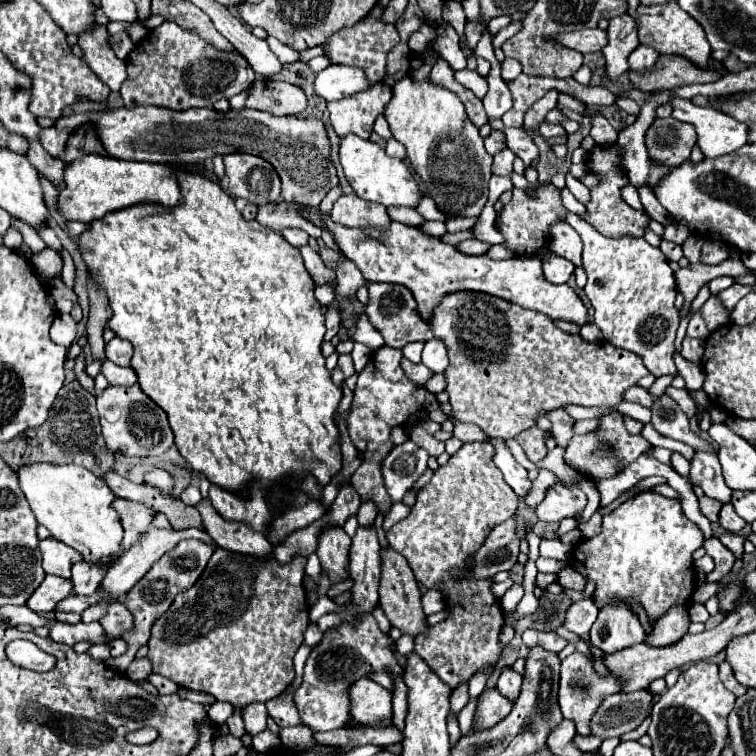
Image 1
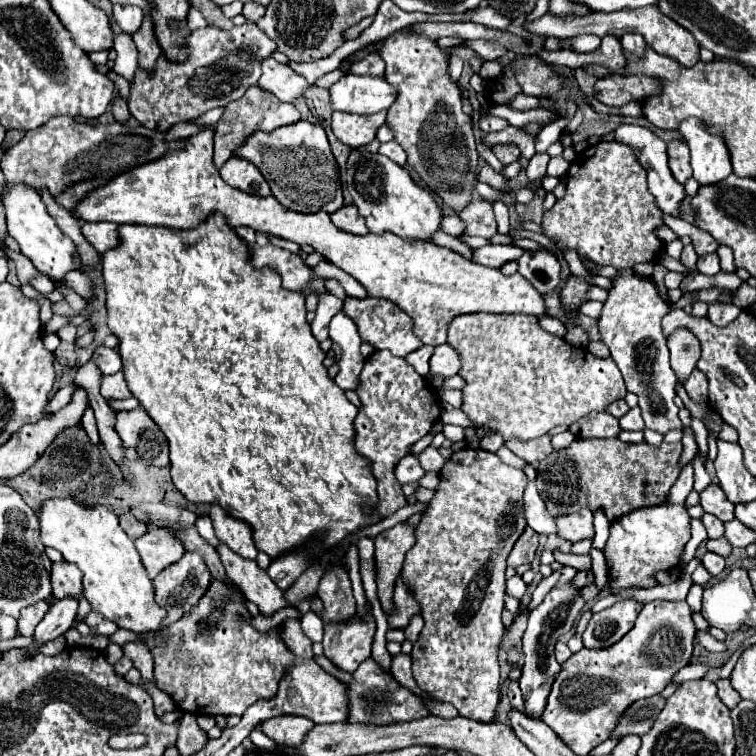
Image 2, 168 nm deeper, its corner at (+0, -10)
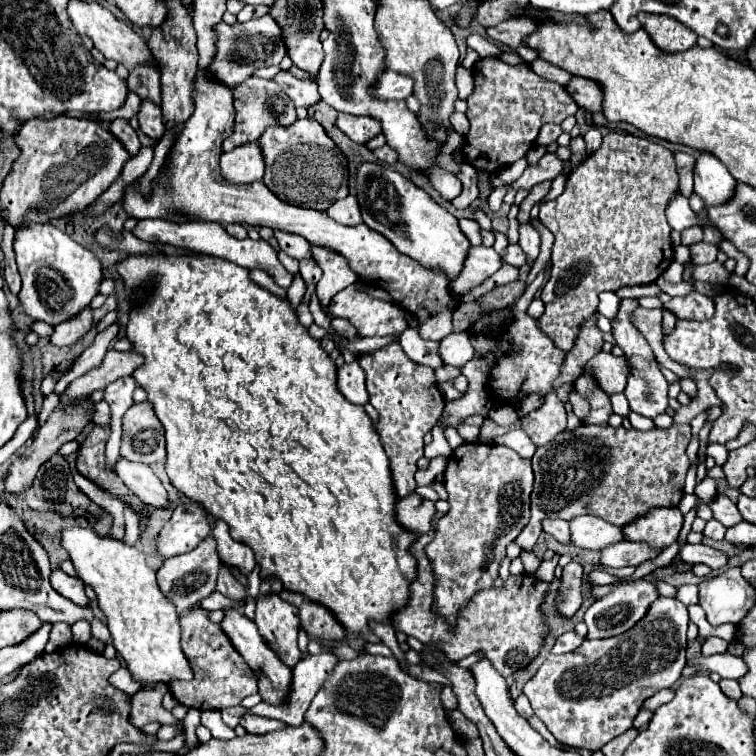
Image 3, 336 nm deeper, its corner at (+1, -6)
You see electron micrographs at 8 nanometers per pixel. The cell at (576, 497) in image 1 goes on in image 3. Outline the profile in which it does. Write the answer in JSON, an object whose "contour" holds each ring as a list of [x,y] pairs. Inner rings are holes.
{"contour":[[[579,516],[569,524],[571,524],[571,540],[579,548],[603,550],[605,546],[625,540],[623,528],[617,528],[595,516]]]}

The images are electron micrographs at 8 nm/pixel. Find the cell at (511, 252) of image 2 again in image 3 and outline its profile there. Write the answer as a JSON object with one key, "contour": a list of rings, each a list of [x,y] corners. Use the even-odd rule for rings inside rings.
{"contour":[[[515,244],[515,246],[507,246],[505,262],[507,262],[507,264],[511,264],[511,266],[521,268],[521,266],[525,266],[525,264],[527,264],[527,262],[525,262],[525,252],[523,252],[517,244]]]}

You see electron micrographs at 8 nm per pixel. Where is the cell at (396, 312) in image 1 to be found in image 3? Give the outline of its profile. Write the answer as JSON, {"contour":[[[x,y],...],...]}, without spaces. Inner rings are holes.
{"contour":[[[355,284],[335,294],[329,310],[333,316],[349,320],[359,336],[389,336],[407,328],[405,312],[397,304],[371,298]]]}

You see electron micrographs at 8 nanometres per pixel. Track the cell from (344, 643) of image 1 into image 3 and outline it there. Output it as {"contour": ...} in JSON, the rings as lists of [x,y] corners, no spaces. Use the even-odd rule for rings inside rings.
{"contour":[[[245,712],[239,720],[239,724],[247,730],[247,734],[267,734],[267,732],[273,732],[273,730],[281,730],[281,728],[287,728],[283,722],[279,720],[269,720],[269,718],[261,718],[261,716],[255,716],[255,714],[249,714]]]}

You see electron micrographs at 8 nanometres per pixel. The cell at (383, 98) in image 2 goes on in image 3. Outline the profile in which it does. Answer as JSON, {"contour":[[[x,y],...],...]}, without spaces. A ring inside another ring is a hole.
{"contour":[[[387,70],[373,86],[373,94],[377,94],[377,98],[407,98],[413,94],[413,78]]]}

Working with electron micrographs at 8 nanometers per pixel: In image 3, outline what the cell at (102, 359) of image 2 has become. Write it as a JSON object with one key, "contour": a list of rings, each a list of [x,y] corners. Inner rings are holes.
{"contour":[[[113,322],[111,326],[107,326],[105,330],[101,330],[101,332],[95,336],[95,342],[73,362],[73,368],[65,374],[65,378],[61,378],[61,380],[55,384],[55,390],[53,390],[53,392],[57,392],[57,394],[61,396],[63,390],[65,390],[65,386],[67,386],[69,382],[73,382],[75,378],[83,376],[83,374],[85,374],[87,370],[91,370],[93,366],[99,366],[101,360],[103,360],[103,356],[107,354],[109,342],[117,338],[117,332],[119,332],[119,324],[117,324],[117,322]]]}

